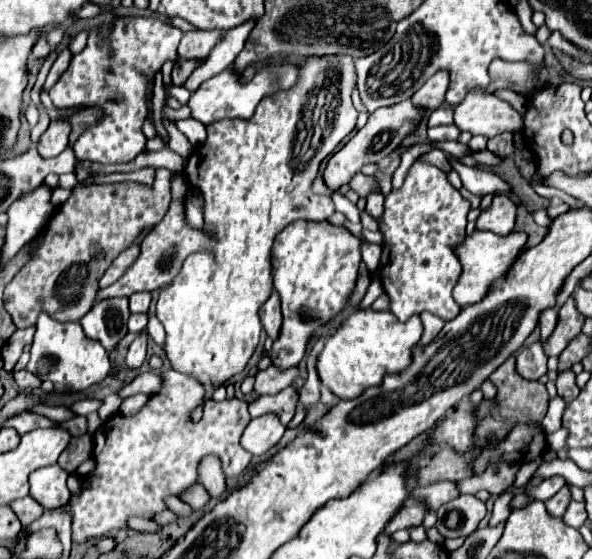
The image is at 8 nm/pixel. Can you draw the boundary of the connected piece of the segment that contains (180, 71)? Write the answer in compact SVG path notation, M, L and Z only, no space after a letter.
M177 57L175 61L175 69L171 73L171 79L175 81L175 85L185 85L187 77L193 73L193 69L197 69L203 63L203 59L183 59Z

